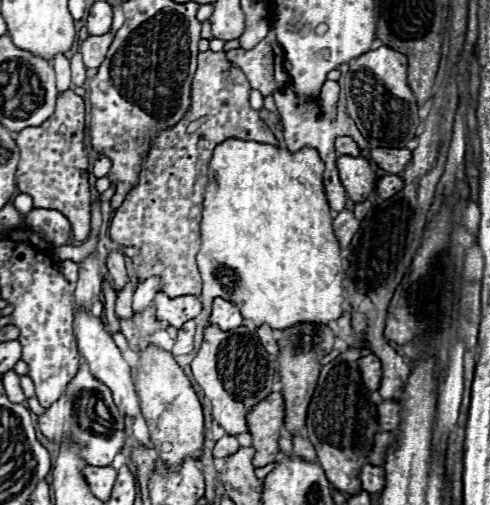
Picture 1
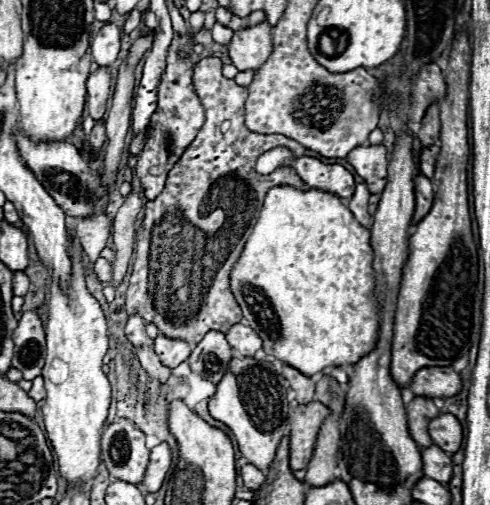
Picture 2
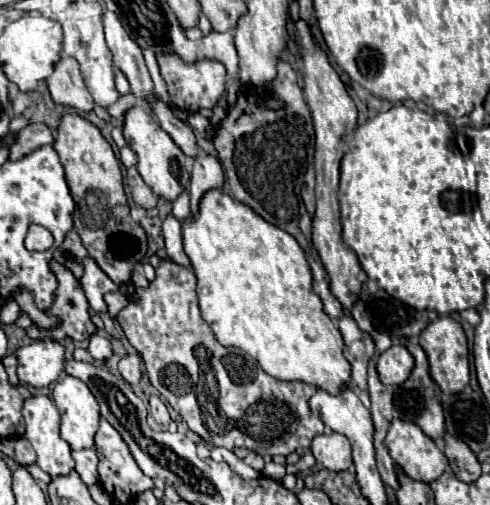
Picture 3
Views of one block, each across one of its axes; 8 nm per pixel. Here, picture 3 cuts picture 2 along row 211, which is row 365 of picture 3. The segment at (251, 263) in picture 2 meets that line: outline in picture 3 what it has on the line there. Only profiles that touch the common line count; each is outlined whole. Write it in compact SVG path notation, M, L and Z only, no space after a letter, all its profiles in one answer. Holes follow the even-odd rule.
M214 188L208 190L198 206L196 216L184 220L184 252L188 254L198 286L198 304L202 318L210 324L222 346L236 346L256 358L262 370L278 380L300 380L314 384L330 394L350 380L350 364L342 354L344 340L338 326L322 310L320 298L312 292L312 272L304 250L294 236L268 224L248 204L234 200L230 194Z

